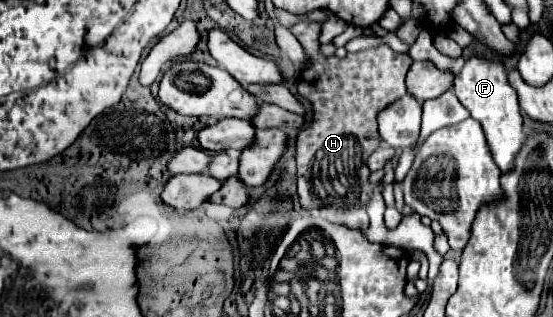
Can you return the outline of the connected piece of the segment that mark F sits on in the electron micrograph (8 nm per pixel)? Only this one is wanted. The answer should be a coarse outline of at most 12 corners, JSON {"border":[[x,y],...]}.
{"border":[[471,54],[455,96],[505,172],[525,142],[499,58]]}

